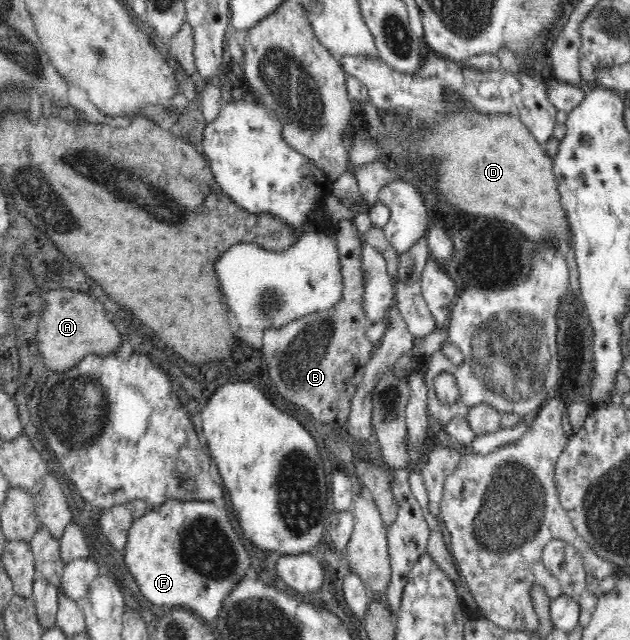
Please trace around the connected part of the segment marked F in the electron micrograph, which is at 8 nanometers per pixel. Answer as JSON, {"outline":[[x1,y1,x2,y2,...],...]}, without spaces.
{"outline":[[170,499,134,520,124,546,124,562,144,598,156,606,186,606,214,622,232,588,248,576,250,556,230,524,228,510,213,501]]}

